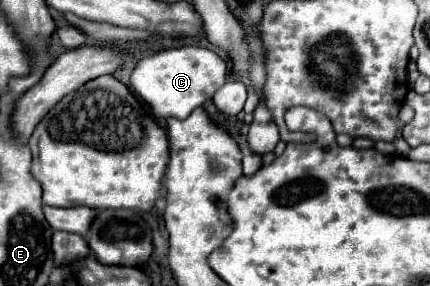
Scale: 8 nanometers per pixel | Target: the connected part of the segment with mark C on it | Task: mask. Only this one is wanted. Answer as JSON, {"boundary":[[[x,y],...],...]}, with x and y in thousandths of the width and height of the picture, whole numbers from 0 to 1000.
{"boundary":[[[414,164],[335,199],[307,248],[307,311],[353,374],[358,402],[433,416],[456,374],[493,346],[493,332],[526,290],[530,227],[498,178],[474,164]]]}

